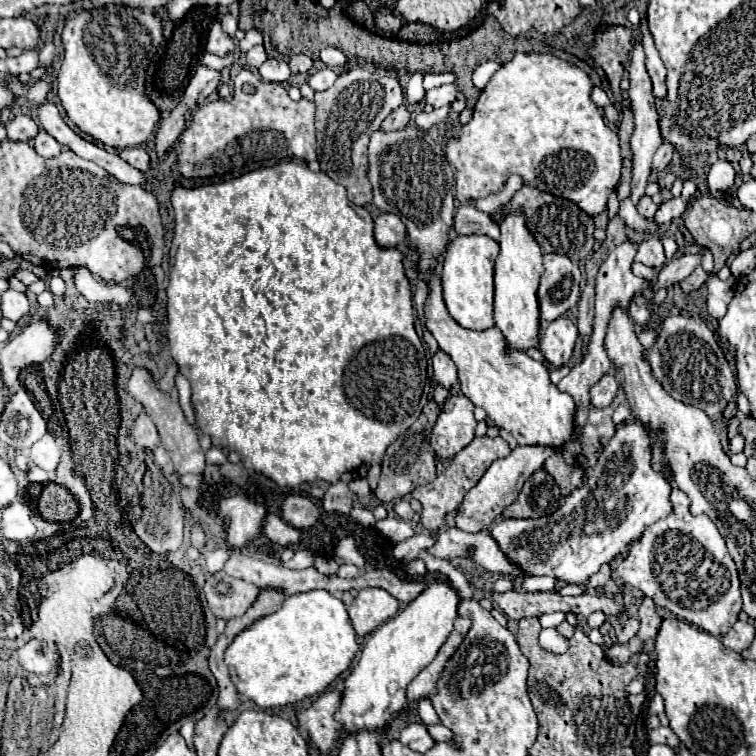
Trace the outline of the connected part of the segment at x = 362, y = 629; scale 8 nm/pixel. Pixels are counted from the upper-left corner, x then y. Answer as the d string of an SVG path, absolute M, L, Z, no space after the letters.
M362 588L348 608L352 628L358 638L366 638L400 608L400 602L382 588Z

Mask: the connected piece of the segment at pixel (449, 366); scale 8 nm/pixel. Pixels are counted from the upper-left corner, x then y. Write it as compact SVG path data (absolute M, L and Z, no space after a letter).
M438 350L432 356L432 364L434 364L434 380L446 388L452 388L458 380L458 370L454 360L444 350Z

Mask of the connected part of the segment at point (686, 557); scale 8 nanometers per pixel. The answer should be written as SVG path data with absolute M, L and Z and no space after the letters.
M682 490L672 492L674 512L666 520L654 522L640 540L630 544L628 556L620 560L616 572L620 578L640 588L660 608L710 632L724 636L742 612L740 578L732 556L716 524L706 516L690 514L690 500Z

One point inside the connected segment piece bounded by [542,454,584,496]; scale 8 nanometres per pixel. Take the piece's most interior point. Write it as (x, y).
(568, 479)

